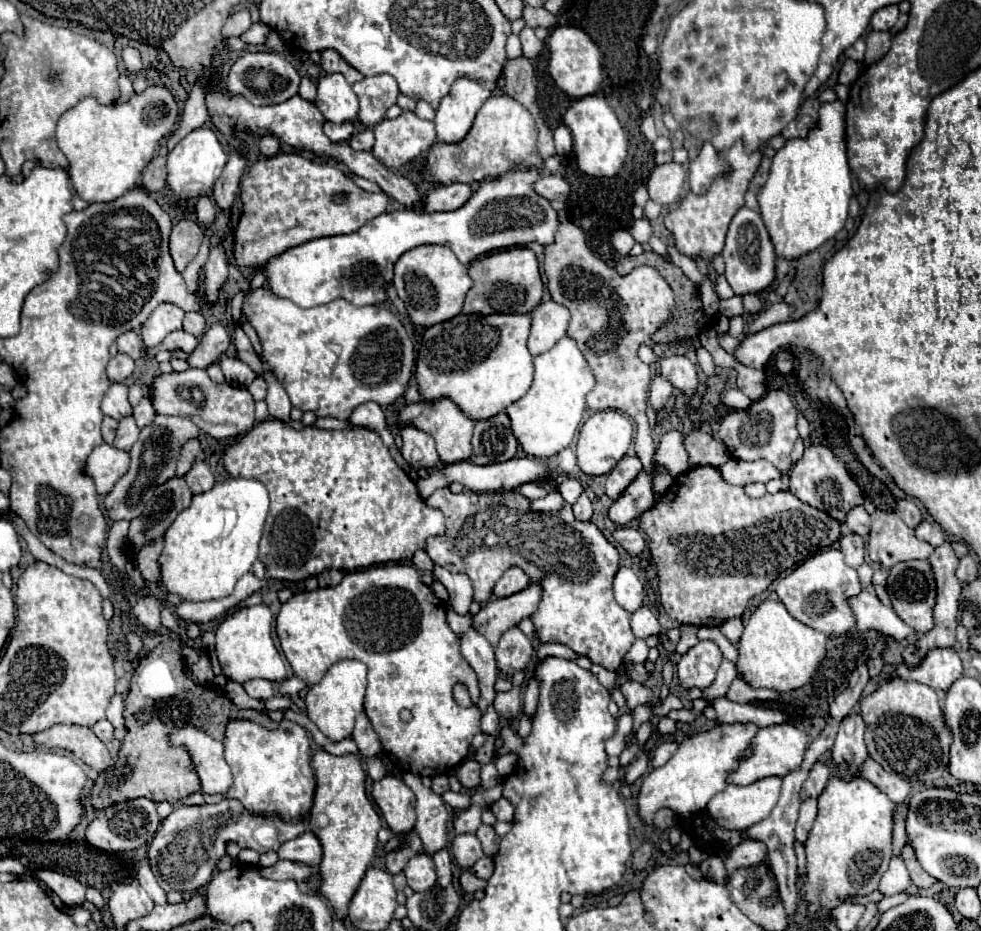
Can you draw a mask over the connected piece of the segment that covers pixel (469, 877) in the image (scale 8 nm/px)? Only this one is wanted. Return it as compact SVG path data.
M463 872L463 874L461 874L461 888L463 888L465 892L473 894L473 892L477 892L477 890L483 890L485 886L487 886L487 880L477 878L473 872Z

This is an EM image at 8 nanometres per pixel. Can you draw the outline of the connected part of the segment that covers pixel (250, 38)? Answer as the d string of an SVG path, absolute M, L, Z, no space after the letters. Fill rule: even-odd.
M251 24L251 28L245 30L239 38L245 44L263 44L267 32L269 32L269 26L265 26L265 24Z

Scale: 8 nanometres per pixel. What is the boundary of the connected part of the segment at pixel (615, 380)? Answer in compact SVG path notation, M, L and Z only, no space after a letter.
M559 226L555 242L545 246L547 288L551 298L571 310L567 336L575 338L585 360L597 378L595 390L587 394L591 410L615 408L629 414L637 422L635 454L647 470L653 470L653 432L647 422L647 392L651 384L651 368L637 356L639 346L653 348L653 332L671 320L677 306L675 294L667 280L653 268L635 268L627 276L619 276L613 266L605 264L595 252L579 226Z

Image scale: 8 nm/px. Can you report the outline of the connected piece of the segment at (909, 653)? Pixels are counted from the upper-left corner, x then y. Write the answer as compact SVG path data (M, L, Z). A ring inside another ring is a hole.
M953 554L947 560L947 566L941 564L941 558L931 560L933 572L935 572L935 580L937 580L937 598L935 598L935 608L933 608L933 618L935 618L935 626L931 632L919 636L917 640L909 642L909 646L903 650L903 660L907 664L917 664L929 650L933 648L943 648L943 646L953 646L955 644L955 628L957 628L957 612L959 612L959 596L961 596L961 586L959 580L955 578L955 568L957 568L959 558Z

